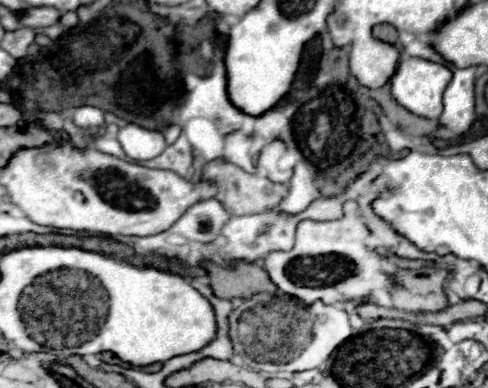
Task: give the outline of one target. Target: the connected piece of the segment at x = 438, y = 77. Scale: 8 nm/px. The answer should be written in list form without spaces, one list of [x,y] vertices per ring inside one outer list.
[[[406,58],[398,64],[394,76],[390,78],[392,96],[396,98],[396,102],[400,106],[410,110],[412,114],[436,120],[442,114],[442,92],[448,86],[450,78],[452,78],[452,72],[442,64],[426,62],[426,60],[420,60],[420,58]]]

